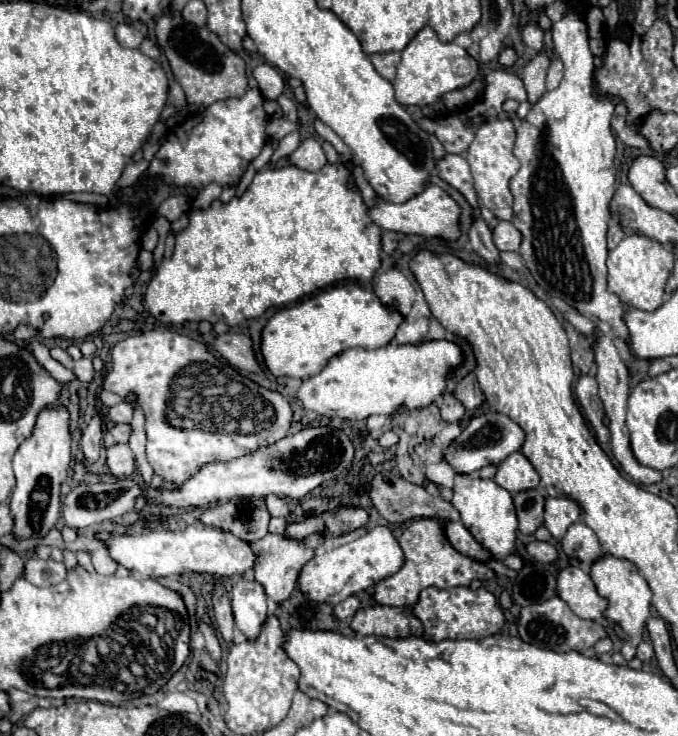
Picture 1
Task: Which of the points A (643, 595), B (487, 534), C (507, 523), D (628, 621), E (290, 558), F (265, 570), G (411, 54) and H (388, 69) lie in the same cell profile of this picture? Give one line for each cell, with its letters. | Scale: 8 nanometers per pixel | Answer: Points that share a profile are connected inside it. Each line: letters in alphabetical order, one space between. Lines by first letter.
A D
B C
E F
G
H

